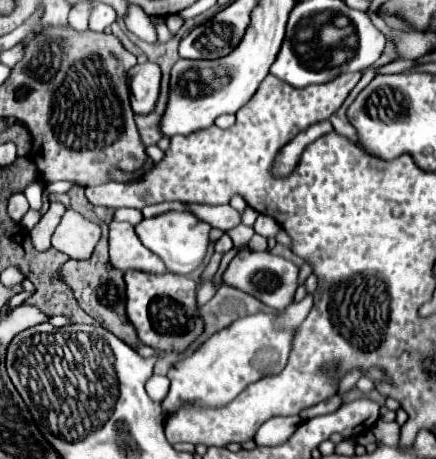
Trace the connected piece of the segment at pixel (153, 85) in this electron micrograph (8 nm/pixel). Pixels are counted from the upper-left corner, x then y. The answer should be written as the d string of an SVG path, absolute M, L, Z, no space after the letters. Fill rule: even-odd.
M155 63L135 65L129 71L129 89L131 89L131 107L139 115L147 115L153 111L157 95L159 95L161 71Z

